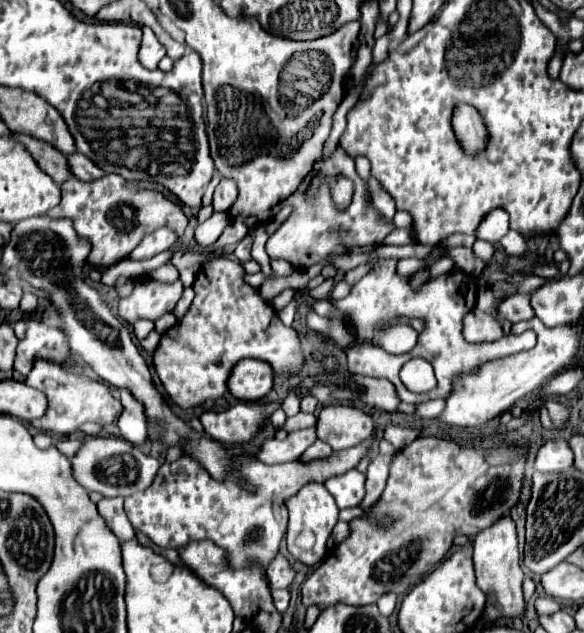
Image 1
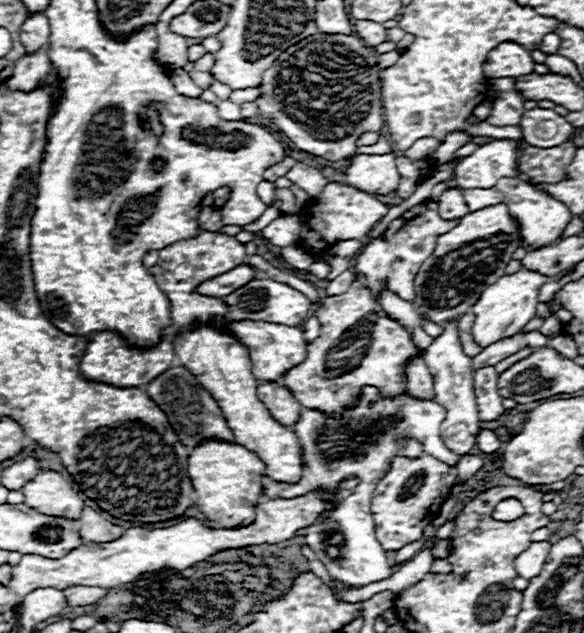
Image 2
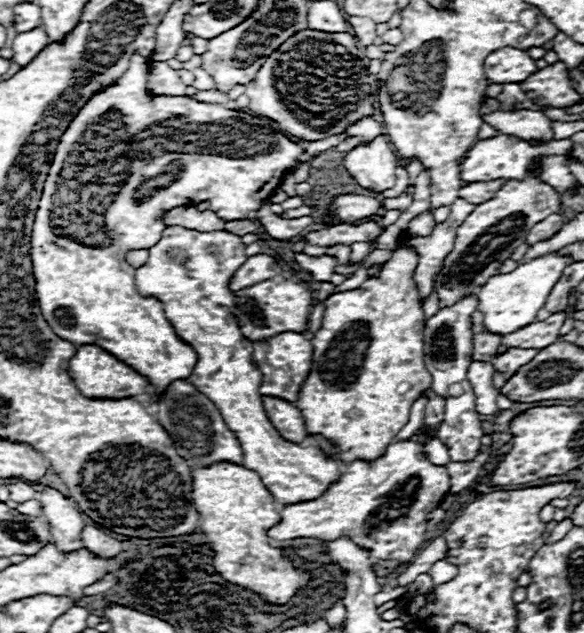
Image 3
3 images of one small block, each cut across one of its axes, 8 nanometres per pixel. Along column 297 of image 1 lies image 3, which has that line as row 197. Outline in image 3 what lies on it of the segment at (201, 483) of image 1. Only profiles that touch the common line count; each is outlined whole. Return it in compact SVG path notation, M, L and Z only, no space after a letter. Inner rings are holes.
M502 179L490 182L472 182L460 190L460 198L464 198L470 204L482 204L482 202L494 198L494 194L502 188L502 184L504 184Z

